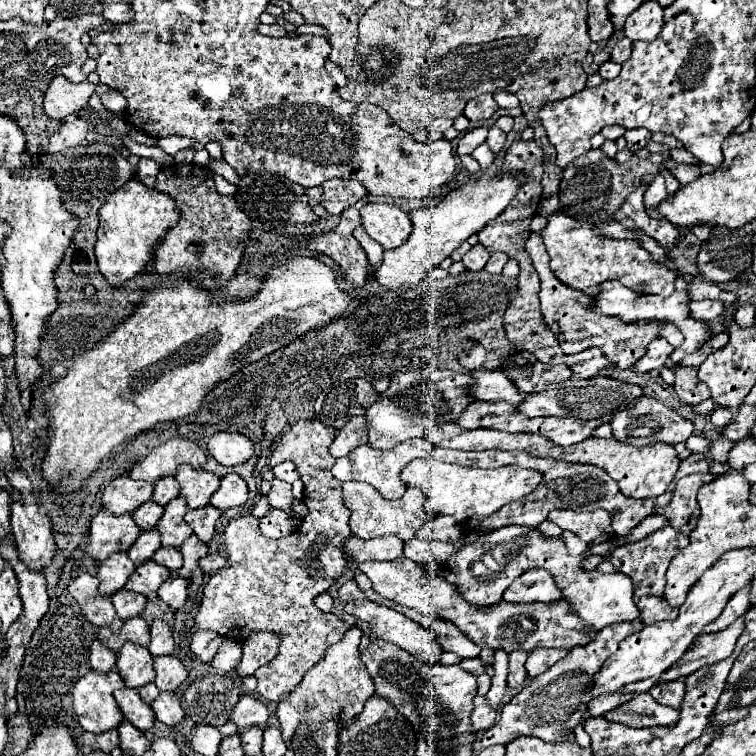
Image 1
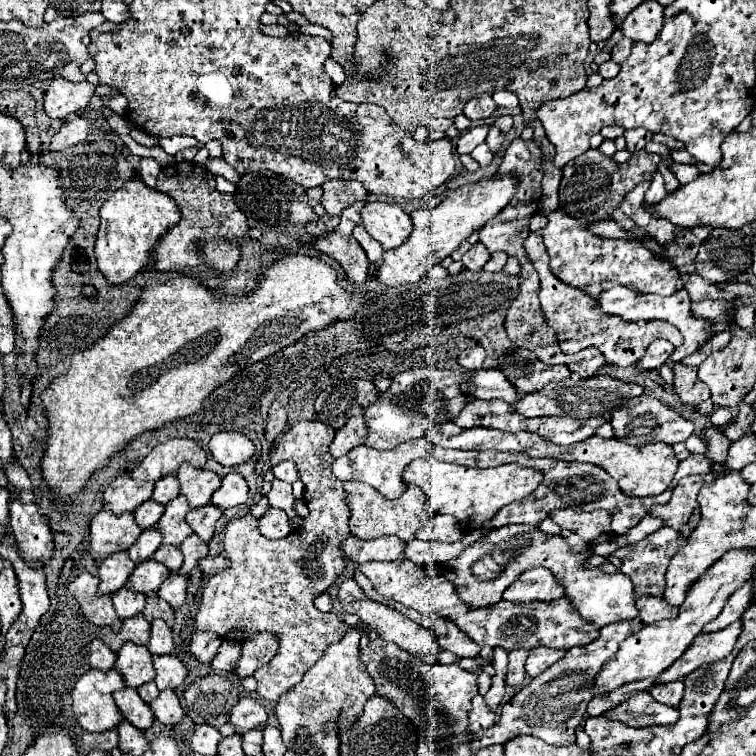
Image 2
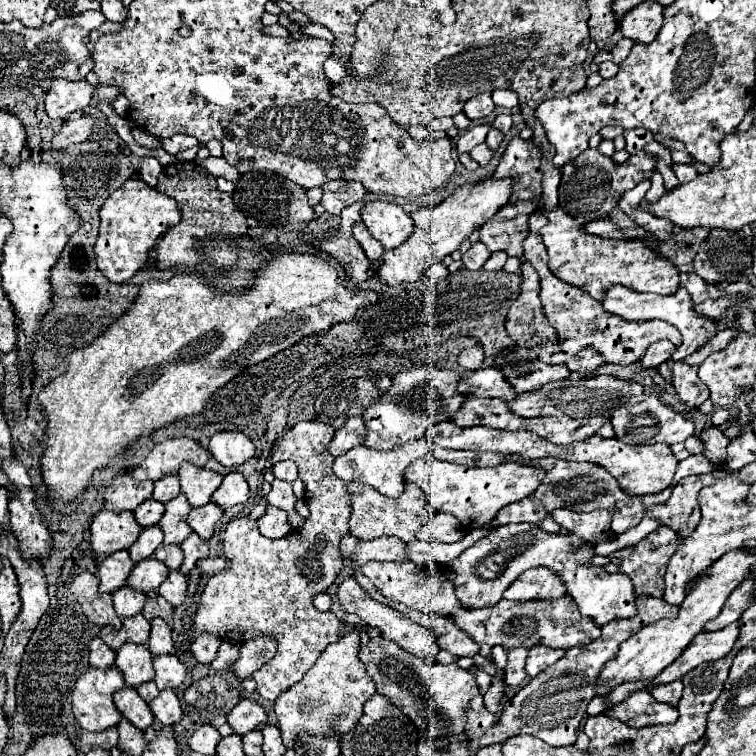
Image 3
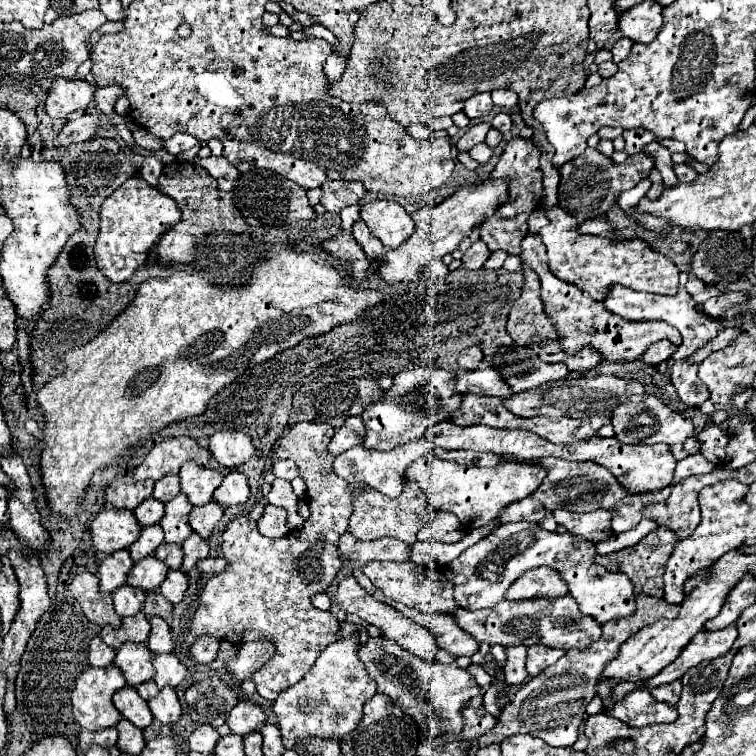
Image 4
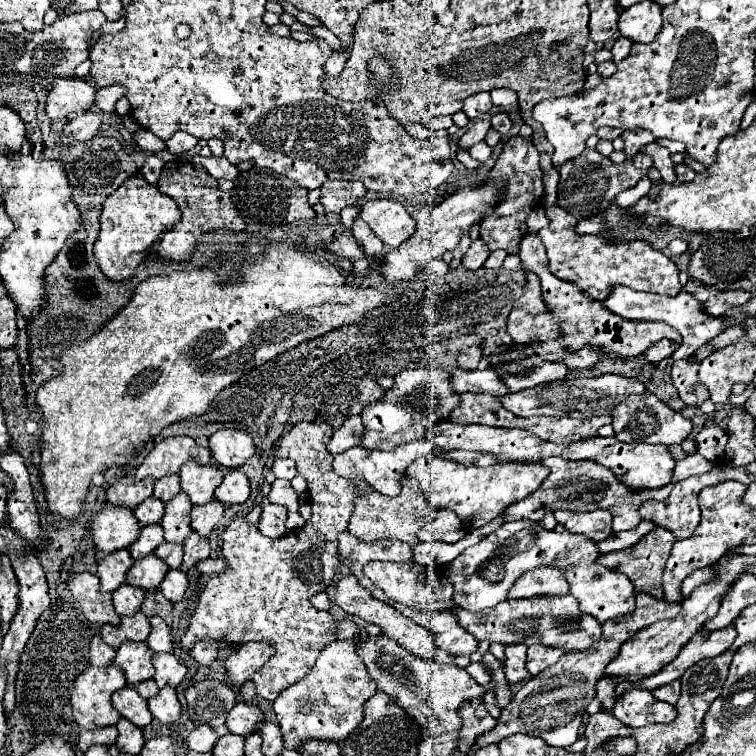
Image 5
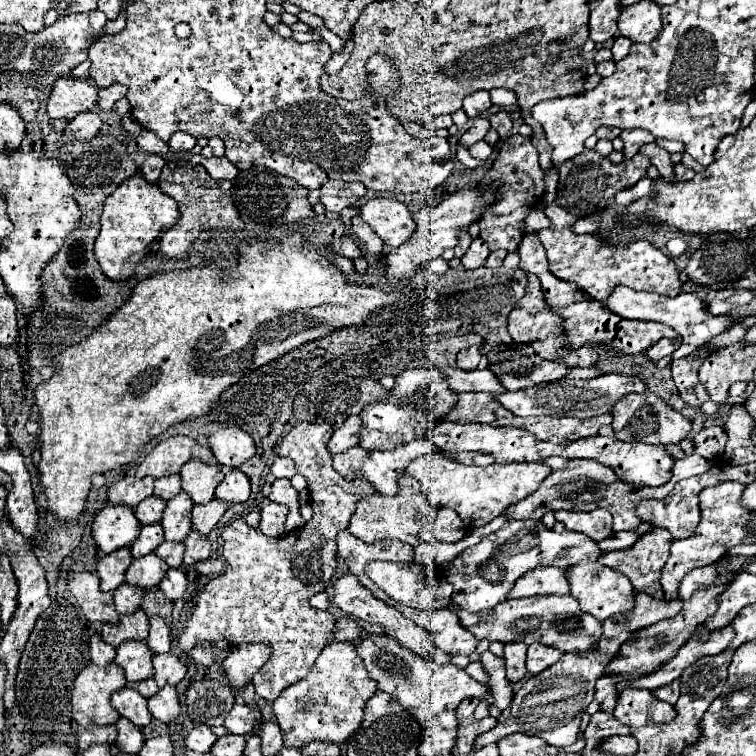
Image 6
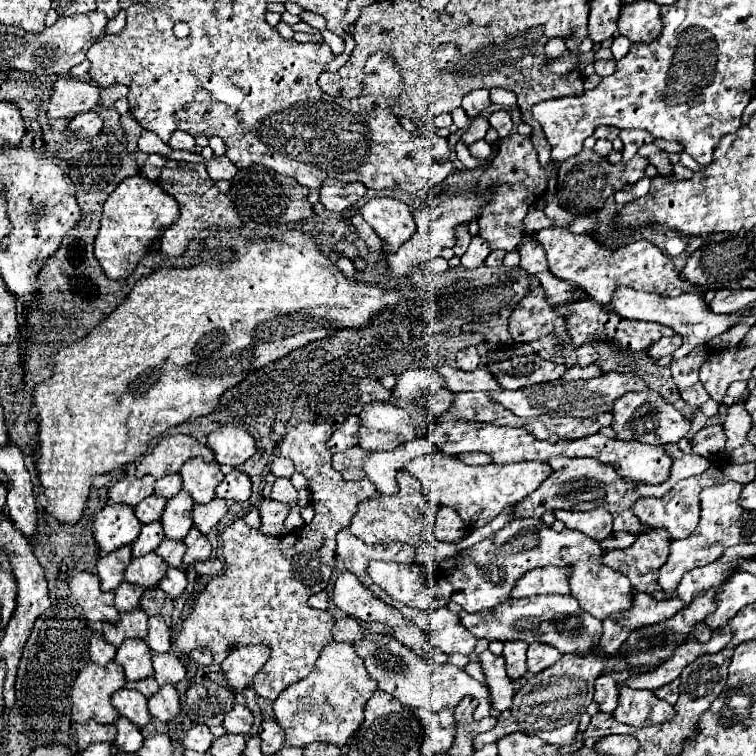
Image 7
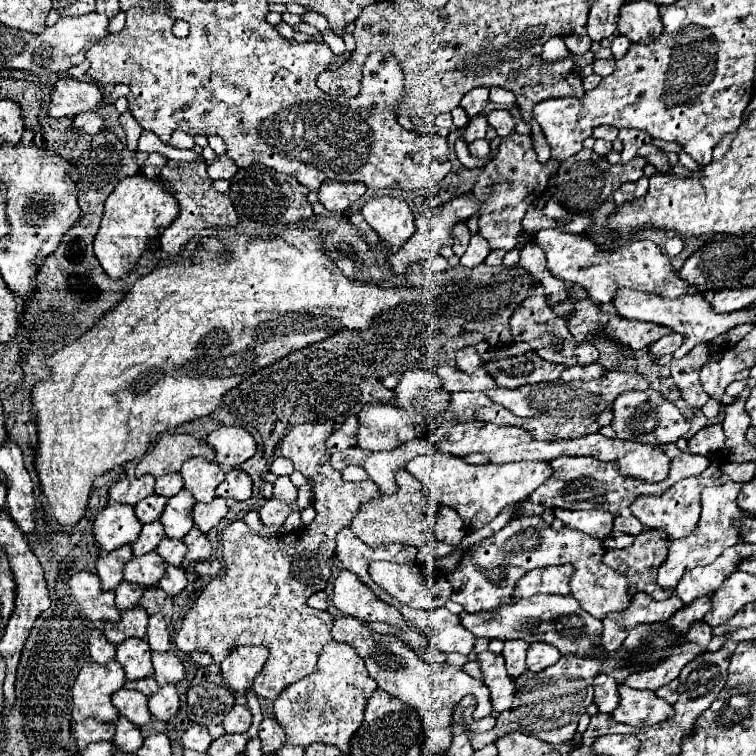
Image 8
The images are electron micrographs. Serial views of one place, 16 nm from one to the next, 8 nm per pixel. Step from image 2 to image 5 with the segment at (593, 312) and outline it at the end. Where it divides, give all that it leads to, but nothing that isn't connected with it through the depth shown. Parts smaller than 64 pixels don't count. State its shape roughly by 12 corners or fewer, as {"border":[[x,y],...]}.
{"border":[[538,234],[520,244],[522,266],[542,282],[564,348],[594,346],[610,360],[654,342],[681,343],[664,322],[624,320],[548,270]]}

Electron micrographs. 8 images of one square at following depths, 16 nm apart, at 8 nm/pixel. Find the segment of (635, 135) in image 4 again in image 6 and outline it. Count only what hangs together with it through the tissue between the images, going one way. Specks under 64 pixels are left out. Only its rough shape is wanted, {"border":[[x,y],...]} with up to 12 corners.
{"border":[[624,130],[624,156],[630,160],[644,144],[656,140],[644,130]]}

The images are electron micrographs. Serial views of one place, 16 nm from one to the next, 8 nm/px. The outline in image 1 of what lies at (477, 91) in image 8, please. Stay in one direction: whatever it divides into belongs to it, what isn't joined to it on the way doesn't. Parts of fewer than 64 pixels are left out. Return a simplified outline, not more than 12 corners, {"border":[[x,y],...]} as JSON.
{"border":[[492,94],[470,100],[464,116],[470,122],[486,120],[498,110]]}

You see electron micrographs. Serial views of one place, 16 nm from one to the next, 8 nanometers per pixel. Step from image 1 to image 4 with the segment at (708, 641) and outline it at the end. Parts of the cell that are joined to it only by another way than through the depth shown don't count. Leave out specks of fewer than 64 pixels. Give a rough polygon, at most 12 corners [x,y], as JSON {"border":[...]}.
{"border":[[736,624],[698,632],[664,672],[646,682],[650,690],[682,678],[694,664],[730,652]]}

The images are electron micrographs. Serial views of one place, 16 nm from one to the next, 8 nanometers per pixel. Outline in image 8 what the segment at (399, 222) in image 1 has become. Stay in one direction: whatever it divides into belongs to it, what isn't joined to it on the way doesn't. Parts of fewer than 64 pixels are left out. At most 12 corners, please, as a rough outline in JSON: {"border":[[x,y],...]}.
{"border":[[370,198],[360,212],[390,246],[414,234],[412,210],[398,198]]}

